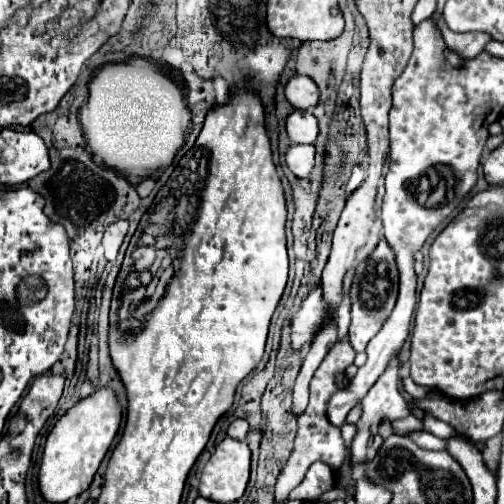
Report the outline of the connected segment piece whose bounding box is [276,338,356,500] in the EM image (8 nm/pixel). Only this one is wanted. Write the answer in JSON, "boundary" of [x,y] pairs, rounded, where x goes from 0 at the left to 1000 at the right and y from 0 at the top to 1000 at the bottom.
{"boundary":[[[687,671],[683,679],[667,679],[663,683],[663,690],[651,698],[643,718],[627,734],[627,742],[623,742],[623,750],[615,758],[615,802],[611,802],[607,817],[599,825],[591,825],[591,861],[587,861],[583,897],[571,909],[571,917],[563,921],[563,929],[560,929],[556,944],[552,944],[552,956],[548,956],[548,992],[567,992],[571,988],[575,972],[583,972],[599,956],[599,948],[603,948],[607,933],[615,929],[615,921],[643,917],[663,937],[671,937],[675,925],[683,921],[683,913],[687,913],[687,885],[683,885],[683,873],[675,865],[675,849],[655,845],[651,833],[647,833],[647,794],[663,778],[671,778],[671,766],[663,758],[663,750],[667,750],[671,738],[683,738],[702,718],[702,706],[706,706],[706,698],[702,698],[702,690],[694,690],[694,679]]]}

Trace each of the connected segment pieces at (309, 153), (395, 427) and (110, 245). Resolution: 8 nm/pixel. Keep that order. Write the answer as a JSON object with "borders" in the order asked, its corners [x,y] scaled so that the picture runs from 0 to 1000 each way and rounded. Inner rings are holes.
{"borders":[[[[575,286],[567,298],[567,329],[587,349],[611,349],[623,333],[623,290],[615,286]]],[[[813,821],[813,825],[798,829],[798,833],[786,833],[778,841],[778,857],[790,861],[790,865],[806,865],[813,857],[833,857],[833,853],[837,853],[837,837],[821,821]]],[[[234,437],[226,444],[218,444],[206,460],[206,472],[202,472],[202,488],[206,488],[206,508],[210,516],[226,516],[230,504],[234,504],[234,492],[246,476],[254,460],[254,440],[250,437]]]]}

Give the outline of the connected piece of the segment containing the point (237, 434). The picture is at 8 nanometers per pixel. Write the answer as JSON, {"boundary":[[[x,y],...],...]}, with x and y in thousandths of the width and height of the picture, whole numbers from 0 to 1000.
{"boundary":[[[480,829],[464,833],[464,837],[452,845],[452,865],[464,869],[464,873],[484,873],[488,861],[492,861],[492,837],[480,833]]]}

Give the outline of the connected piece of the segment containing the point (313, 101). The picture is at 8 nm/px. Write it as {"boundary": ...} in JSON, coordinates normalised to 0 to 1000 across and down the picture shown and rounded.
{"boundary":[[[579,151],[563,171],[563,187],[583,214],[615,218],[631,206],[631,171],[611,151]]]}

